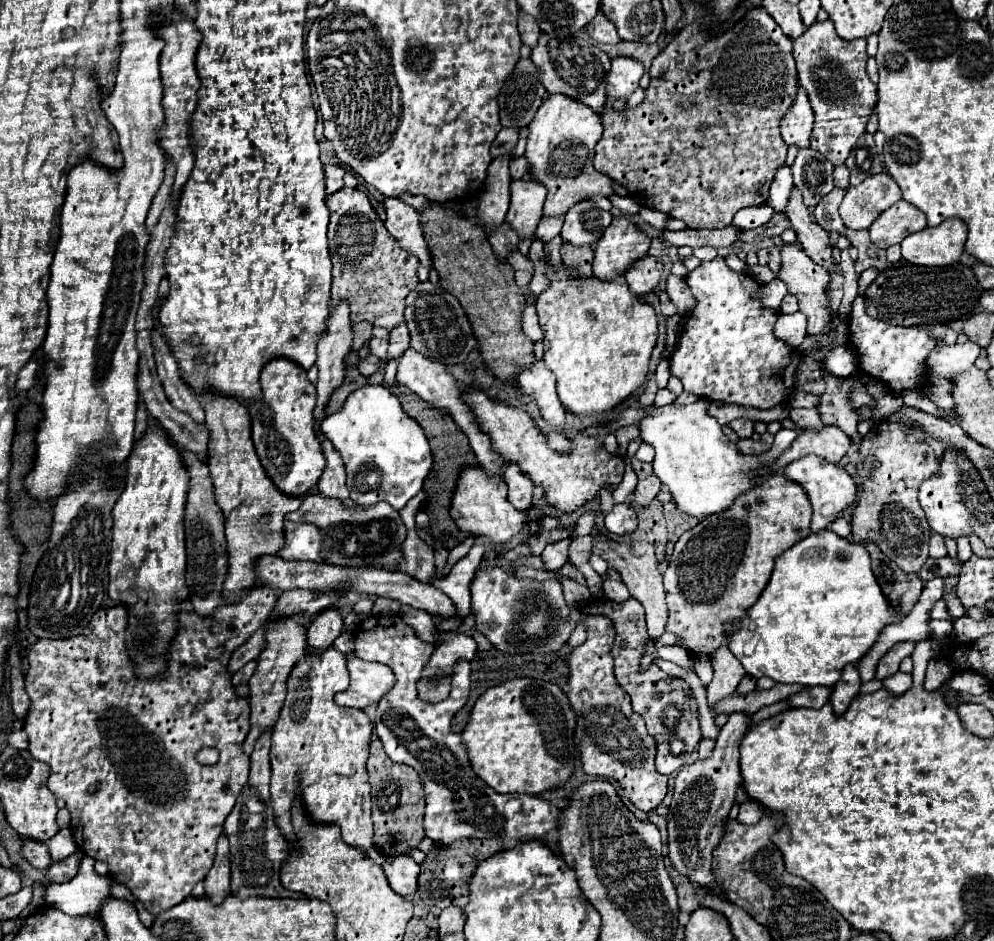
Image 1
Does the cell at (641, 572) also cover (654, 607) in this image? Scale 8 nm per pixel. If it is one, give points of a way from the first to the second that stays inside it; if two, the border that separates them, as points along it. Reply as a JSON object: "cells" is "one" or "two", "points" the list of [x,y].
{"cells":"one","points":[[651,587]]}

